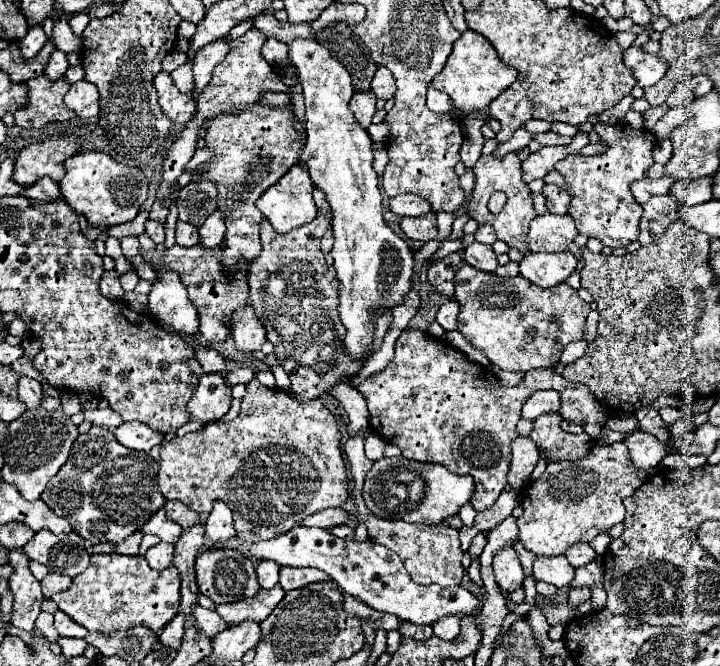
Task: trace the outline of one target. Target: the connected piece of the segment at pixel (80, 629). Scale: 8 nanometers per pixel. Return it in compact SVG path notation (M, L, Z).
M56 610L54 618L56 618L54 626L56 626L56 630L58 630L60 636L68 636L68 638L84 638L86 632L88 632L84 626L80 626L80 624L76 624L72 618L68 618L62 610Z

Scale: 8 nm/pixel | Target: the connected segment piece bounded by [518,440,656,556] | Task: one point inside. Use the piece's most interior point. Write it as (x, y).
(571, 502)

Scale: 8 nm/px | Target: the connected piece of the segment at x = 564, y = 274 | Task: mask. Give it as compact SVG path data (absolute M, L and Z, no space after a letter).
M556 252L556 254L528 254L520 262L520 276L532 280L542 288L552 288L562 284L576 270L576 256L572 252Z

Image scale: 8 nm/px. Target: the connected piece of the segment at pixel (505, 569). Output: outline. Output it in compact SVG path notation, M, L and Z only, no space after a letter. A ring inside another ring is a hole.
M506 546L502 552L496 552L496 556L492 560L492 570L494 570L494 578L502 590L512 592L516 588L522 588L524 572L522 572L520 560L518 560L518 554L514 548Z

